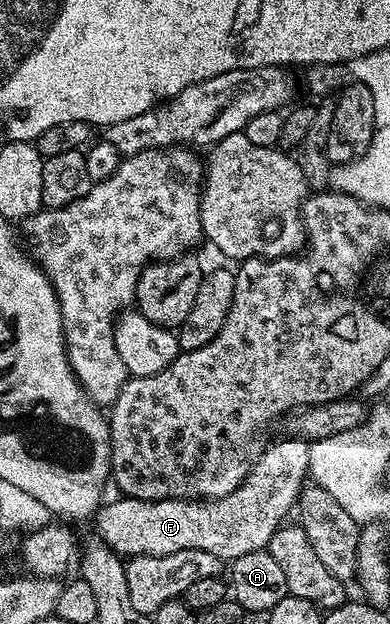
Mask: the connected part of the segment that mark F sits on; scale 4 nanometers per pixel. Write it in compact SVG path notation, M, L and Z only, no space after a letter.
M294 439L295 441L277 441L273 445L268 444L263 452L259 454L257 460L254 462L250 475L238 485L229 495L224 497L217 497L214 499L200 499L198 501L182 501L181 499L163 499L161 501L146 501L145 499L137 499L136 497L128 497L126 495L120 496L120 501L108 500L106 504L100 508L99 512L93 518L93 525L99 528L98 536L104 541L110 549L114 549L116 553L122 555L124 558L130 559L132 557L160 557L161 555L173 555L177 551L209 551L209 555L217 555L225 563L230 563L241 555L249 555L249 551L261 551L267 549L271 544L273 535L281 528L283 528L287 517L296 508L300 493L305 488L305 482L308 480L311 472L311 445L306 440Z

